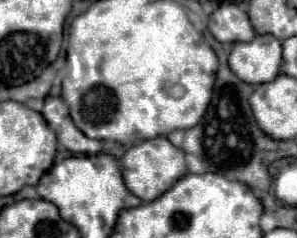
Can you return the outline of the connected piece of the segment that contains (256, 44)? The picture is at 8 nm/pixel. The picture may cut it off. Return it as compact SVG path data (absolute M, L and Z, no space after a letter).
M257 35L249 43L233 43L229 67L241 81L251 85L273 81L281 69L281 41Z

